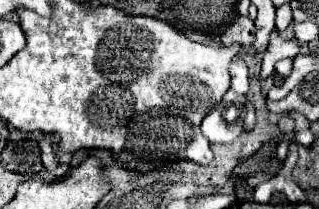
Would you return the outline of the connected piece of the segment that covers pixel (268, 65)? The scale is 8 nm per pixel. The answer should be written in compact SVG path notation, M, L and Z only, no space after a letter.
M272 31L270 35L270 45L268 45L268 53L264 55L264 61L262 61L262 71L260 71L260 77L266 79L272 71L274 71L274 65L276 61L284 59L284 57L296 57L300 53L300 45L296 41L284 41L278 31Z

